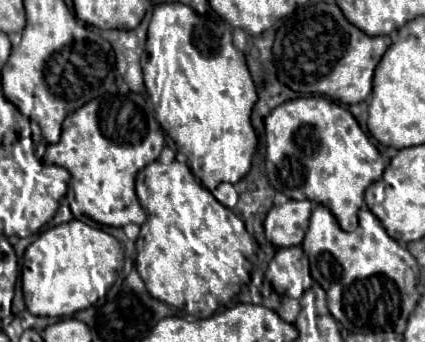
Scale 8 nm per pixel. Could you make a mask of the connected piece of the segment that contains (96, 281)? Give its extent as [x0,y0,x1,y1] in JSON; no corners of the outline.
[21,220,123,316]

